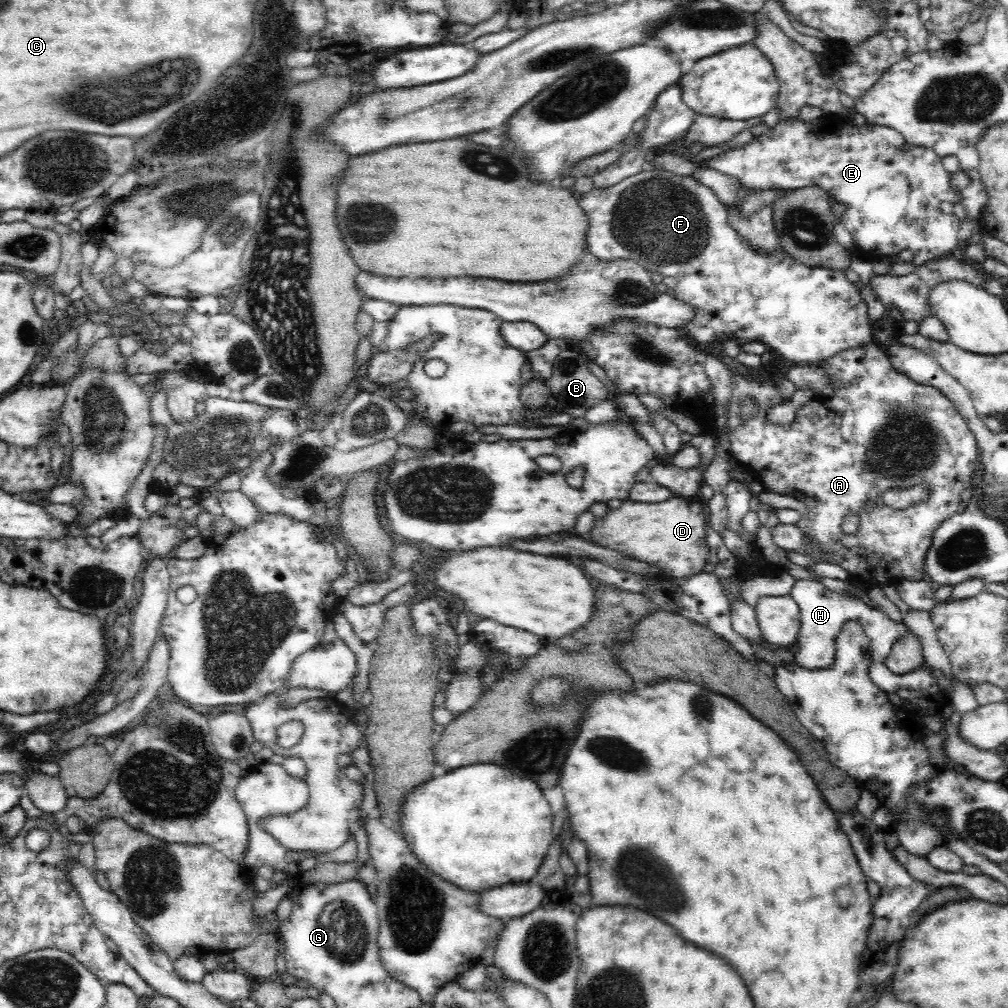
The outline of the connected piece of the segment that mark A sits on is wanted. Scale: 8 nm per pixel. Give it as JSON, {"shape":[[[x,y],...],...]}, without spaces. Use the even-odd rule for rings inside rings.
{"shape":[[[874,342],[860,348],[850,348],[836,354],[822,367],[834,377],[833,397],[813,398],[796,412],[796,420],[786,426],[768,424],[764,413],[771,404],[785,404],[777,392],[777,379],[774,375],[742,377],[732,374],[732,400],[728,413],[735,414],[731,422],[732,456],[744,466],[755,480],[765,485],[766,491],[796,498],[806,503],[810,514],[803,516],[797,525],[801,532],[818,541],[822,551],[833,556],[833,564],[846,569],[852,583],[867,588],[877,582],[898,582],[900,579],[925,580],[922,562],[934,532],[953,516],[963,502],[962,496],[972,483],[974,468],[978,462],[977,444],[966,421],[936,387],[910,381],[905,374],[894,370],[886,353]],[[749,398],[755,404],[755,413],[744,419],[740,417],[740,404]],[[928,483],[932,497],[923,504],[907,510],[892,510],[882,503],[882,493],[887,488],[907,487]],[[872,499],[876,509],[865,513],[862,504]],[[846,516],[857,516],[859,531],[844,534],[842,525]]]}

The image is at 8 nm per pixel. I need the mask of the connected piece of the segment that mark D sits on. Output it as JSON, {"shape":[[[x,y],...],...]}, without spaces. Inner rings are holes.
{"shape":[[[672,497],[664,502],[651,504],[626,500],[618,510],[611,510],[606,517],[597,519],[591,530],[593,538],[590,542],[620,552],[648,566],[654,566],[668,577],[684,578],[686,575],[704,572],[704,566],[709,562],[703,530],[706,520],[707,514],[702,511],[701,506],[696,502],[688,502],[686,498]]]}

